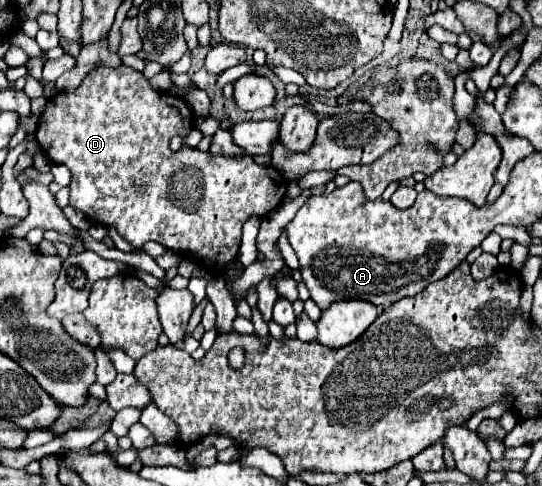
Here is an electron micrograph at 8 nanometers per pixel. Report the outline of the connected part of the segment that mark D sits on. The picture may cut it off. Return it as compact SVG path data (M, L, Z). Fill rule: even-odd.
M101 67L101 69L95 69L91 71L83 83L73 89L73 91L61 91L57 93L53 99L47 101L47 107L45 107L45 113L41 115L39 119L39 129L35 133L35 139L37 143L41 145L43 153L47 153L47 157L55 163L55 165L65 165L69 171L71 171L71 183L69 183L69 189L71 189L71 195L69 195L69 205L77 211L83 211L91 221L97 221L97 223L103 223L103 225L111 225L117 229L117 233L133 247L133 249L141 249L147 241L157 241L161 243L163 247L175 251L175 253L191 253L199 263L203 263L205 267L209 267L209 271L223 271L223 263L227 261L233 261L237 251L239 251L239 245L241 245L241 225L247 221L249 215L257 215L257 217L265 217L267 213L271 213L285 197L287 193L287 181L285 177L281 177L281 173L277 173L277 169L273 169L271 165L267 167L261 167L253 161L251 155L245 155L245 157L213 157L211 153L203 153L199 149L193 149L193 147L181 147L179 151L171 151L169 143L175 135L179 137L187 137L193 129L193 111L189 109L187 101L179 95L171 95L171 93L161 93L157 89L151 89L151 85L147 83L147 79L143 77L143 73L131 69L131 67Z

